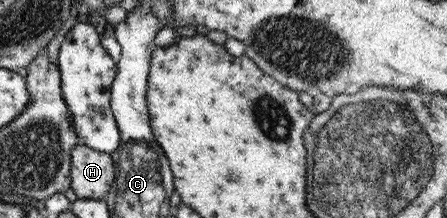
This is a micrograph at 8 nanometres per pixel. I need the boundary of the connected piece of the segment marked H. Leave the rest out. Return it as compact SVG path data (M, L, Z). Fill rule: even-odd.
M84 144L70 151L69 183L78 199L103 200L114 180L112 156Z

